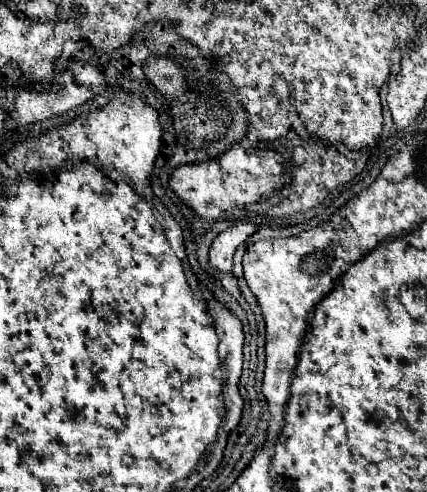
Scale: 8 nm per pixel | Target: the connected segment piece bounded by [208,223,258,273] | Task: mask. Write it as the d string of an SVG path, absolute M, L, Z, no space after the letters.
M240 223L222 231L210 247L210 255L208 255L210 265L222 273L232 273L232 255L236 247L242 245L256 229L258 227L252 223Z

